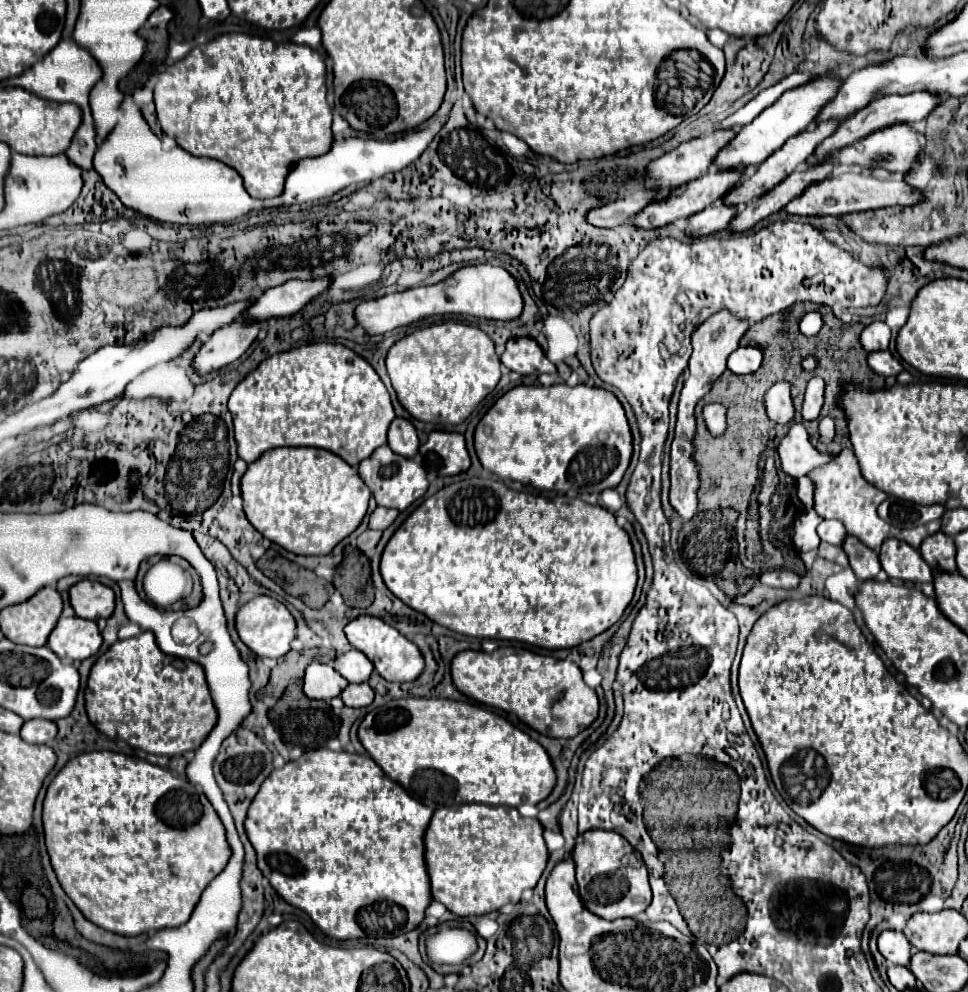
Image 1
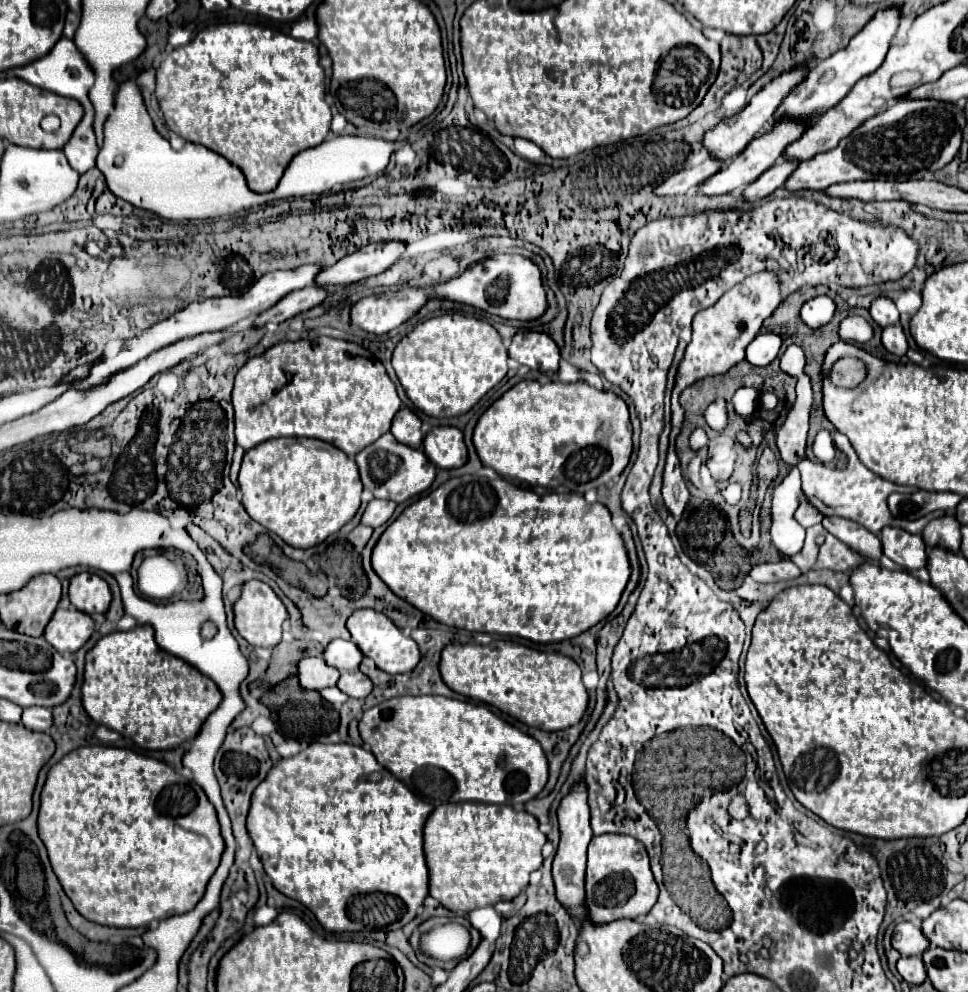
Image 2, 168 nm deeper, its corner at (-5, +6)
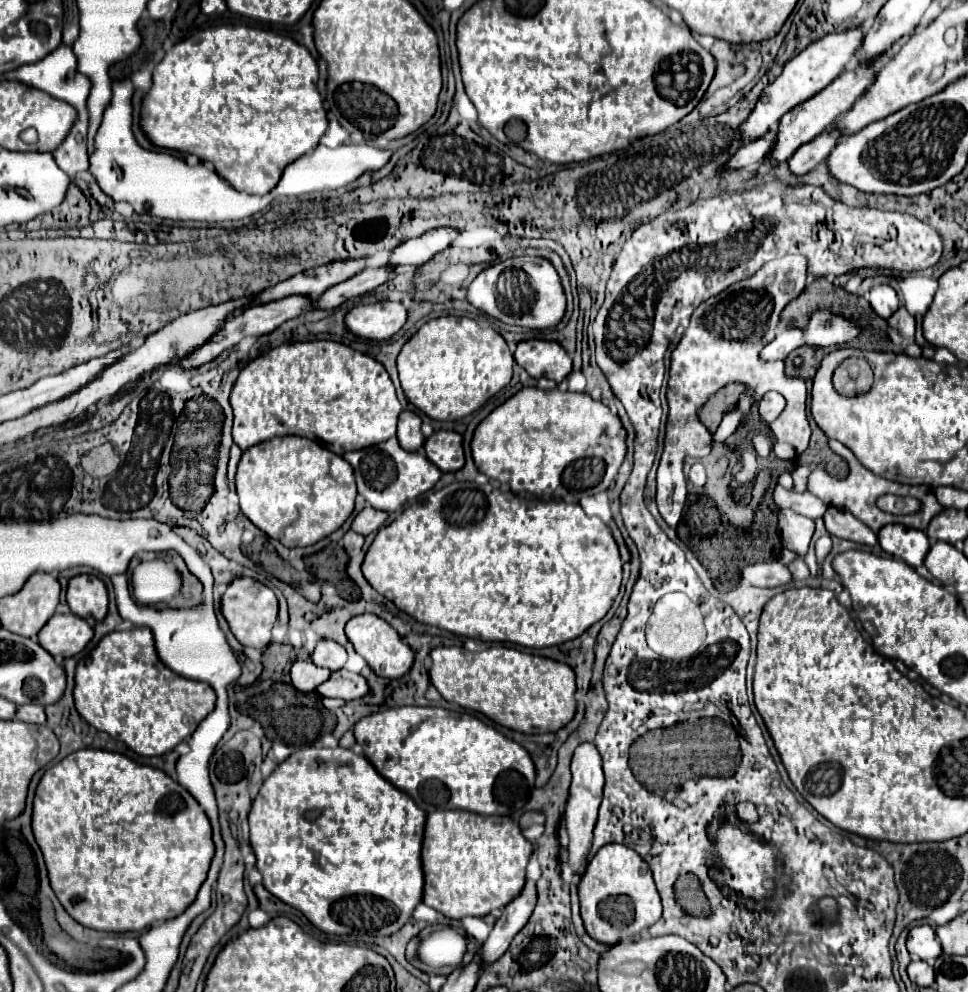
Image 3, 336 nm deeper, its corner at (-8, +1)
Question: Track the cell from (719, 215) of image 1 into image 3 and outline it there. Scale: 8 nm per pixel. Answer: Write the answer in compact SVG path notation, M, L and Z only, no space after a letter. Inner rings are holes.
M824 131L820 133L816 139L812 139L810 143L806 143L804 147L800 147L788 161L788 167L794 175L804 175L808 171L812 171L818 163L824 161L824 157L828 157L828 153L832 151L832 147L838 141L838 133L836 131Z

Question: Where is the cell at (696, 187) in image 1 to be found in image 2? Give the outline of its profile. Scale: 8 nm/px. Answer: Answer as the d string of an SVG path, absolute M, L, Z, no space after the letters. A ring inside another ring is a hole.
M777 120L777 124L773 124L773 128L769 128L765 134L757 136L741 154L737 154L737 158L733 158L731 162L727 162L721 172L717 172L715 176L711 176L705 186L701 188L703 194L711 196L711 194L729 194L733 190L741 190L745 188L747 184L751 184L753 180L757 180L757 176L761 176L761 172L769 170L773 162L777 162L783 154L785 154L785 148L799 140L803 136L803 132L809 128L809 124L789 124L789 120Z

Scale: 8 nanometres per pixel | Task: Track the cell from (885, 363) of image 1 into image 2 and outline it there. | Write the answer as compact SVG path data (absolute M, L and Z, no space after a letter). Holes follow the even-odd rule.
M901 324L885 328L881 340L883 340L883 346L889 352L893 352L897 356L905 356L905 352L907 352L907 338L905 338L905 332L903 332Z

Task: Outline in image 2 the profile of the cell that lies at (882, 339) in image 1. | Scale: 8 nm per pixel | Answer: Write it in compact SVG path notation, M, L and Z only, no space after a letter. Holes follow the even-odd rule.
M887 296L875 298L875 300L871 302L869 312L871 312L871 318L873 318L881 328L899 322L899 310L897 310L897 306L893 304L893 300L887 298Z

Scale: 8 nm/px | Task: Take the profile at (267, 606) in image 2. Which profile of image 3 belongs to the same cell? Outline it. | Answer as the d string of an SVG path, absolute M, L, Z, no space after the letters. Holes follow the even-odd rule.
M240 577L232 581L232 585L226 589L222 597L222 613L228 619L228 625L234 633L234 637L244 645L244 647L254 647L260 651L266 651L270 641L272 641L272 627L278 619L278 599L272 589L262 585L256 579L250 577Z

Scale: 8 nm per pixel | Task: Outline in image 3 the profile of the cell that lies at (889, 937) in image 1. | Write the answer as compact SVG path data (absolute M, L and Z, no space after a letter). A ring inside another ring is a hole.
M918 925L918 927L912 927L910 933L908 933L908 939L906 939L906 947L908 947L908 953L916 959L922 959L926 963L934 963L936 957L942 953L942 947L940 947L940 941L938 937L934 935L934 929L930 925Z

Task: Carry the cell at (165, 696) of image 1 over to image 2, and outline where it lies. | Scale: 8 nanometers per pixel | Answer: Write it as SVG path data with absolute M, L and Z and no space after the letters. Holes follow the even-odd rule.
M135 626L127 632L111 632L101 638L85 656L85 674L81 686L81 702L85 712L97 722L125 738L131 738L143 750L171 750L179 744L193 740L207 720L207 716L219 706L221 692L217 684L197 672L187 662L163 652L155 638L151 626Z

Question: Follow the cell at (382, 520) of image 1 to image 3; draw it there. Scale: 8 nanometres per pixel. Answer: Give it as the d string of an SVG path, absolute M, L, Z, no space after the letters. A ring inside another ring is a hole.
M366 505L366 507L356 515L356 519L354 519L354 523L352 523L352 529L354 529L356 533L360 533L360 535L370 535L372 531L380 529L380 527L382 527L380 521L384 523L386 519L388 519L388 513L386 513L386 511L378 511L378 509Z

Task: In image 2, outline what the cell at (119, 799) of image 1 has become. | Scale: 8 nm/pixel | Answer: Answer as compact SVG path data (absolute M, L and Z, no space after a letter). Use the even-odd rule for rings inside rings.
M103 744L77 748L69 754L65 754L55 766L51 766L51 770L47 774L47 782L41 792L41 808L39 808L37 828L39 828L39 838L43 840L43 844L47 848L53 872L59 878L59 884L63 886L65 894L73 902L75 910L83 918L87 918L95 924L115 926L115 928L141 928L141 926L147 926L151 920L163 920L163 918L169 918L175 914L189 912L203 898L205 886L207 886L209 878L213 876L213 872L217 870L221 854L225 850L215 808L211 806L205 792L197 784L179 776L169 764L165 764L161 760L141 756L129 748L115 748L115 746L103 746Z

